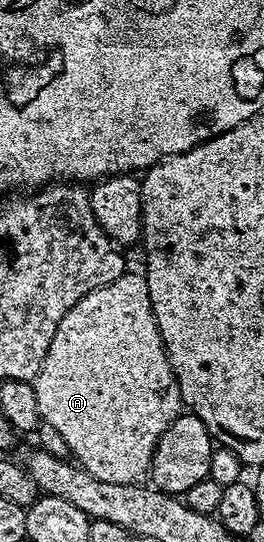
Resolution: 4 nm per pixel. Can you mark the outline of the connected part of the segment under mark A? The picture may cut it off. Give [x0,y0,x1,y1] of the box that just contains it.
[33,271,184,484]

